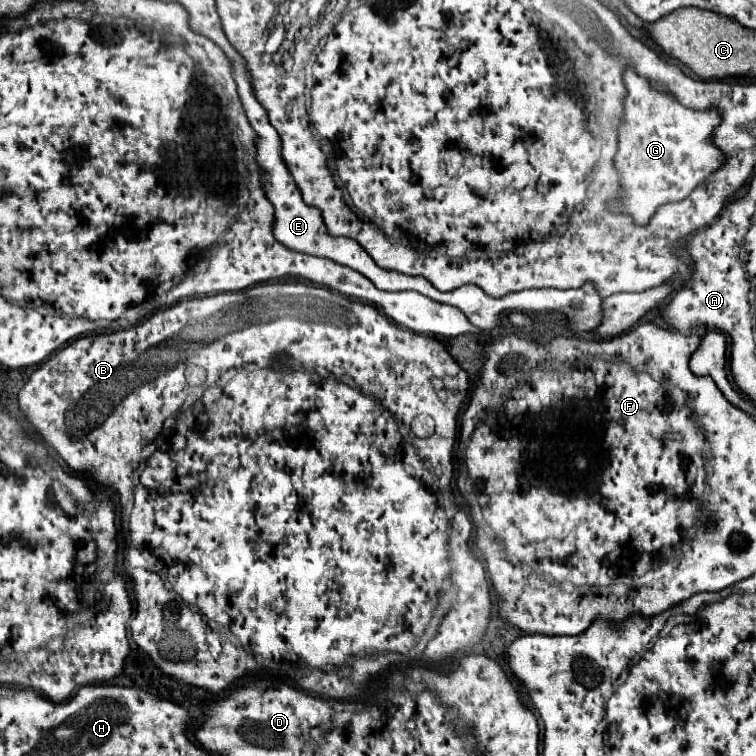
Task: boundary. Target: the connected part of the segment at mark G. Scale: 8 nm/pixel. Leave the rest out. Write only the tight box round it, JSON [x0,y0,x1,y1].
[609,67,725,225]

